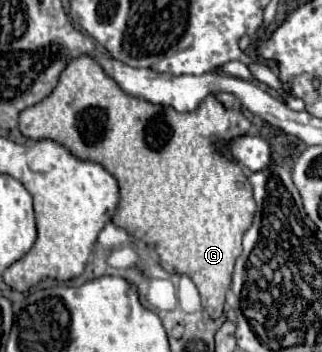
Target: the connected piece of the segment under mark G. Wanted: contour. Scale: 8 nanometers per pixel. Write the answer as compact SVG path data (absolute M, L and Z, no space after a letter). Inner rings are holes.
M82 55L66 65L56 89L44 101L20 113L18 129L28 139L52 139L66 147L74 157L100 163L118 181L120 189L120 203L112 223L128 231L130 237L154 247L160 265L168 273L188 275L200 291L204 311L212 319L222 317L234 261L242 253L242 235L252 225L256 211L252 185L242 173L242 167L214 151L218 141L248 133L250 121L240 111L226 111L214 95L206 97L194 113L186 115L164 105L128 97L92 57Z

